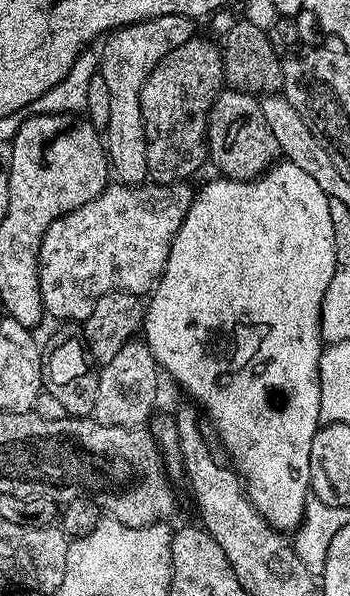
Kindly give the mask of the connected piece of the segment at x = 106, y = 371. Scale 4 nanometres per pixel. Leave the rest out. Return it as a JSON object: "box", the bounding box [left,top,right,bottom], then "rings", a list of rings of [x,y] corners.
{"box":[92,338,159,428],"rings":[[[130,338],[98,371],[99,391],[95,394],[95,406],[92,419],[107,426],[123,426],[124,428],[139,428],[148,425],[154,415],[153,403],[157,400],[157,376],[159,369],[151,350],[144,339]]]}

